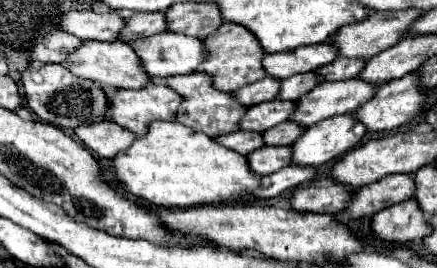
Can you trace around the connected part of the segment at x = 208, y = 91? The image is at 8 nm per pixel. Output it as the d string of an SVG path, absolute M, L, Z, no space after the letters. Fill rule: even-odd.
M193 72L193 74L185 74L185 76L173 76L173 78L167 78L167 84L169 84L177 94L181 94L181 98L183 98L181 110L177 112L177 122L189 126L191 130L203 132L203 134L207 134L207 136L211 136L211 138L239 130L239 128L237 128L237 122L239 122L239 120L243 118L243 114L247 112L245 106L237 104L231 94L215 90L213 84L211 84L211 78L209 78L207 74Z

